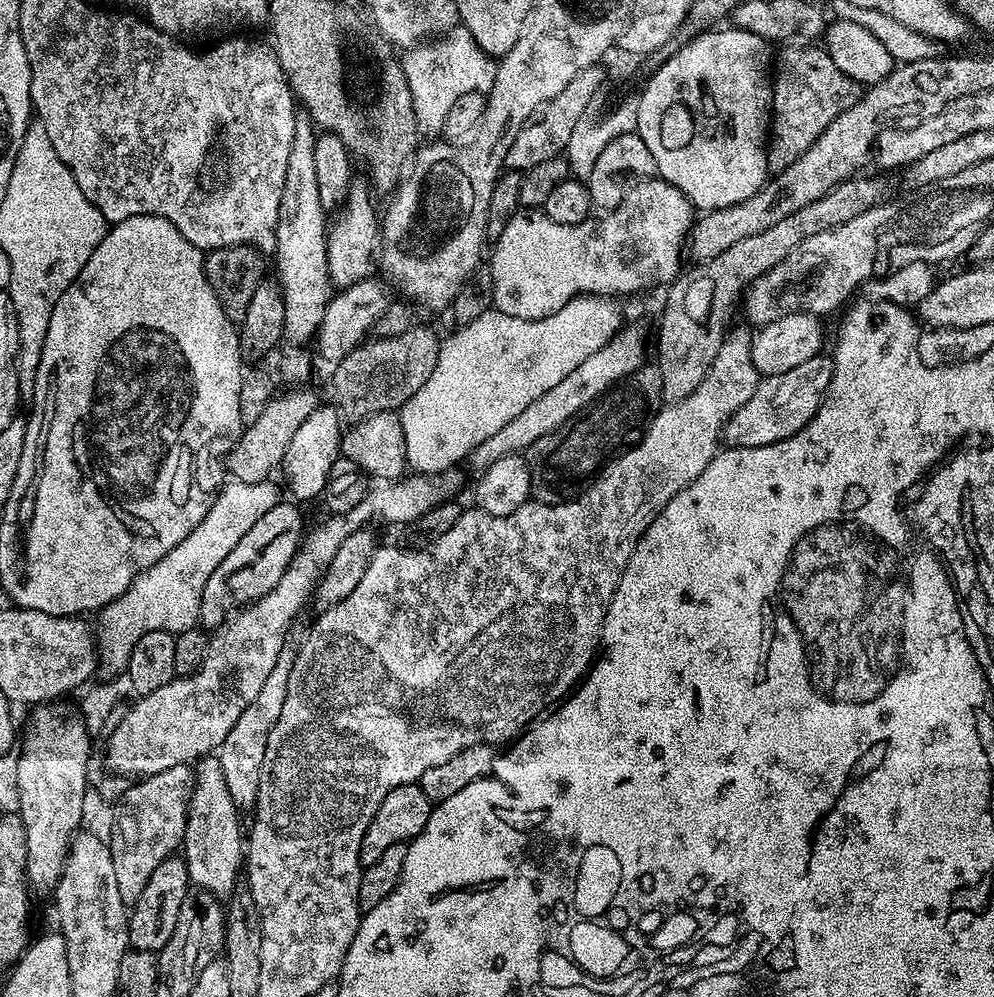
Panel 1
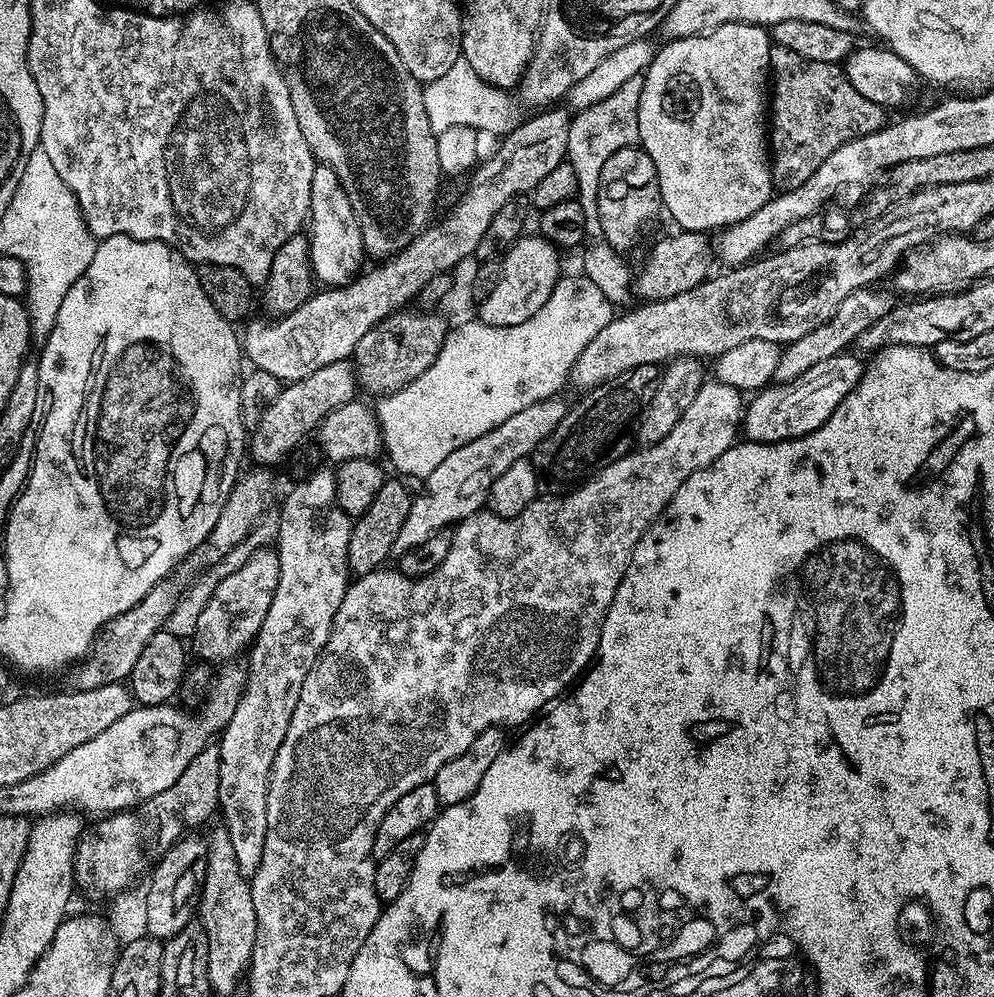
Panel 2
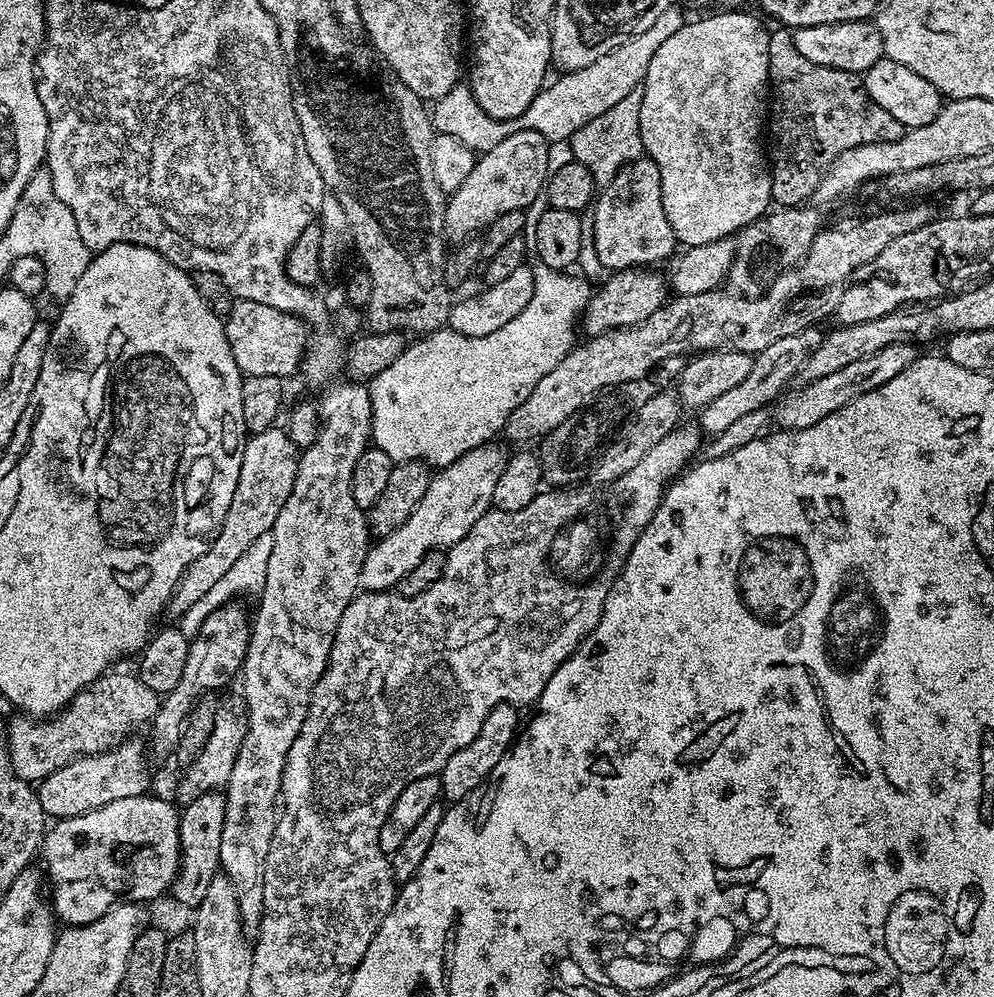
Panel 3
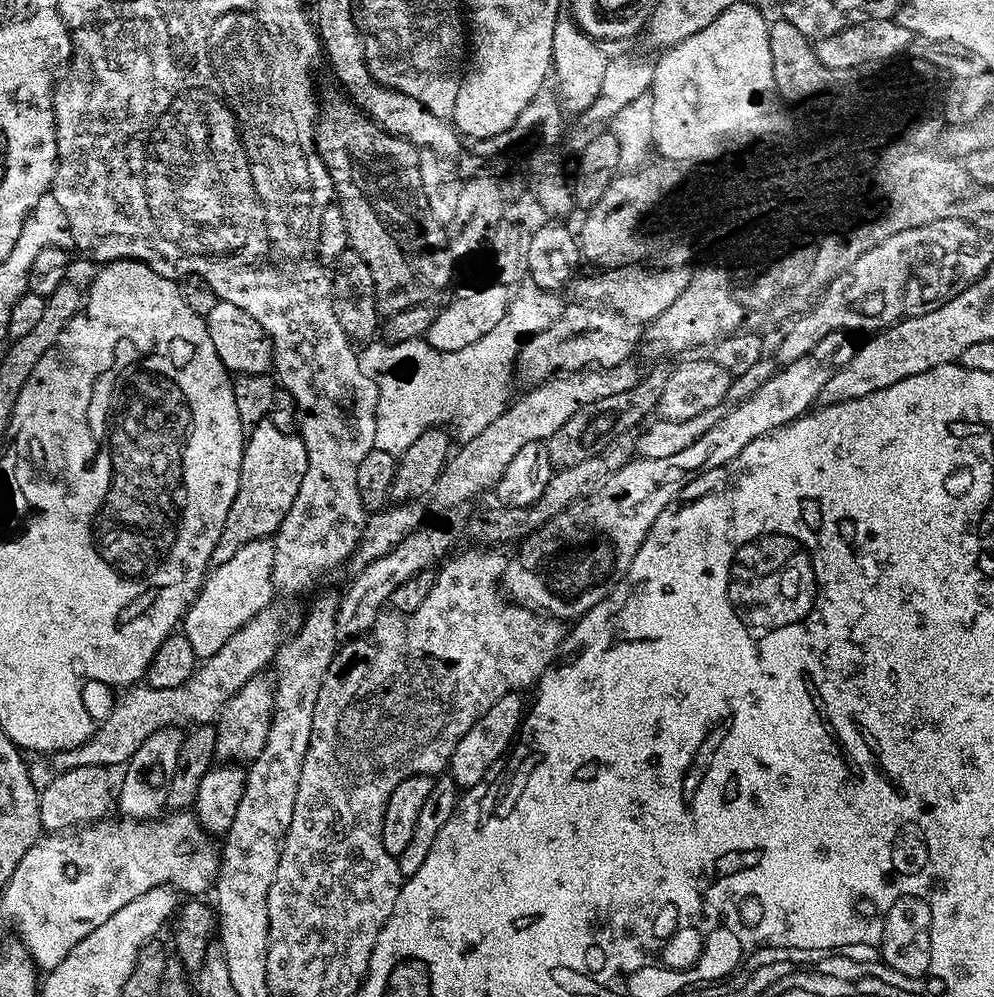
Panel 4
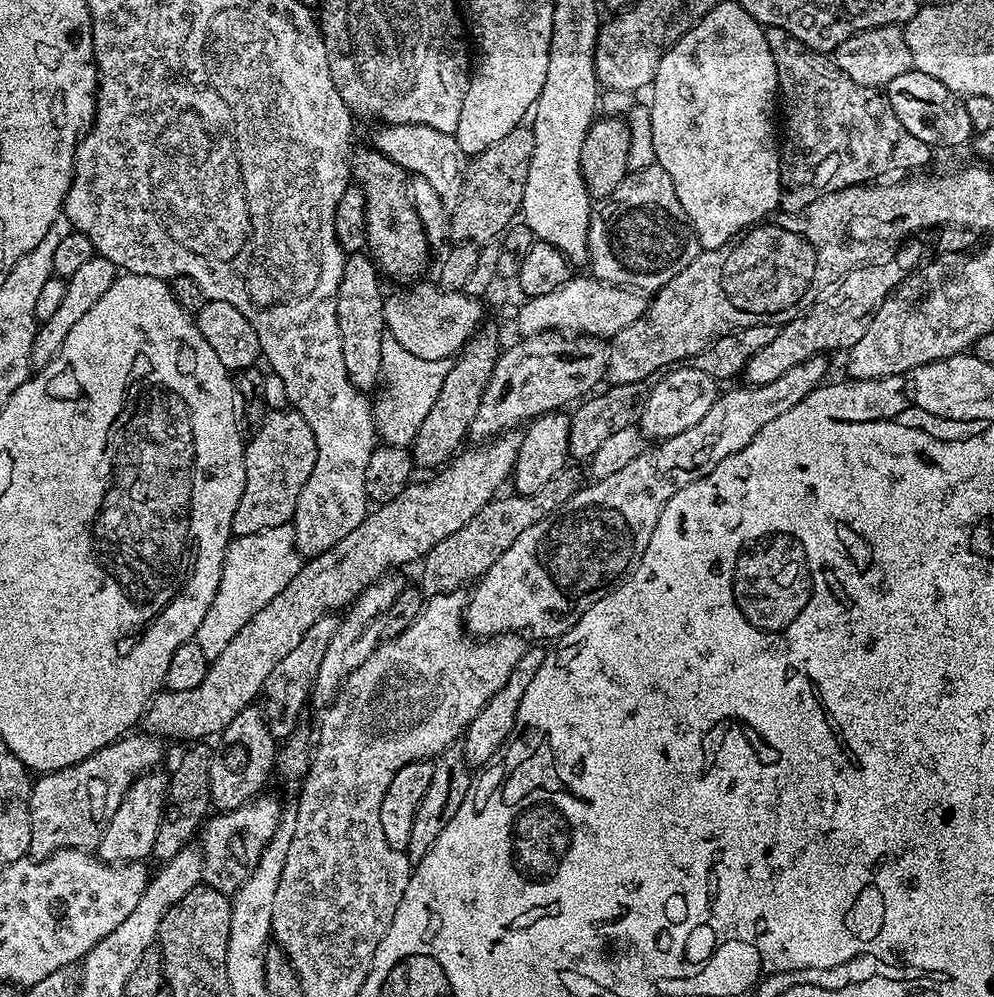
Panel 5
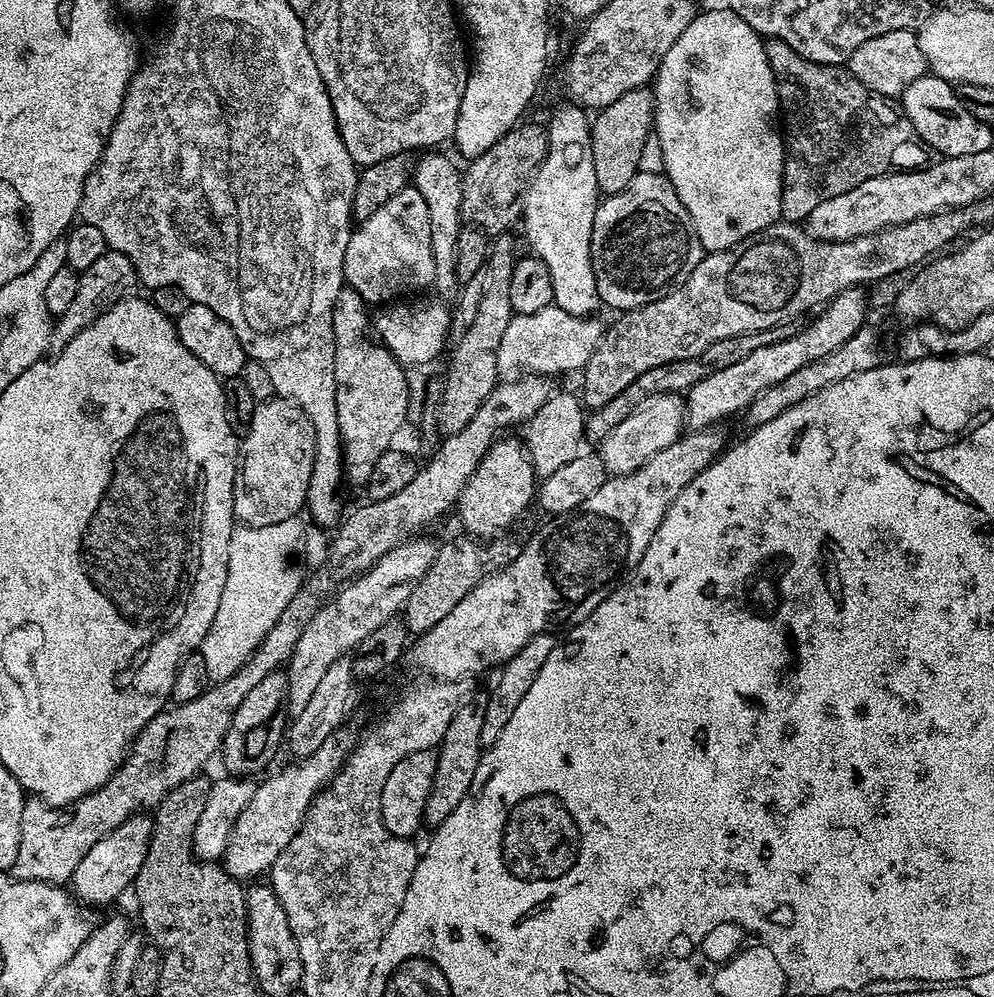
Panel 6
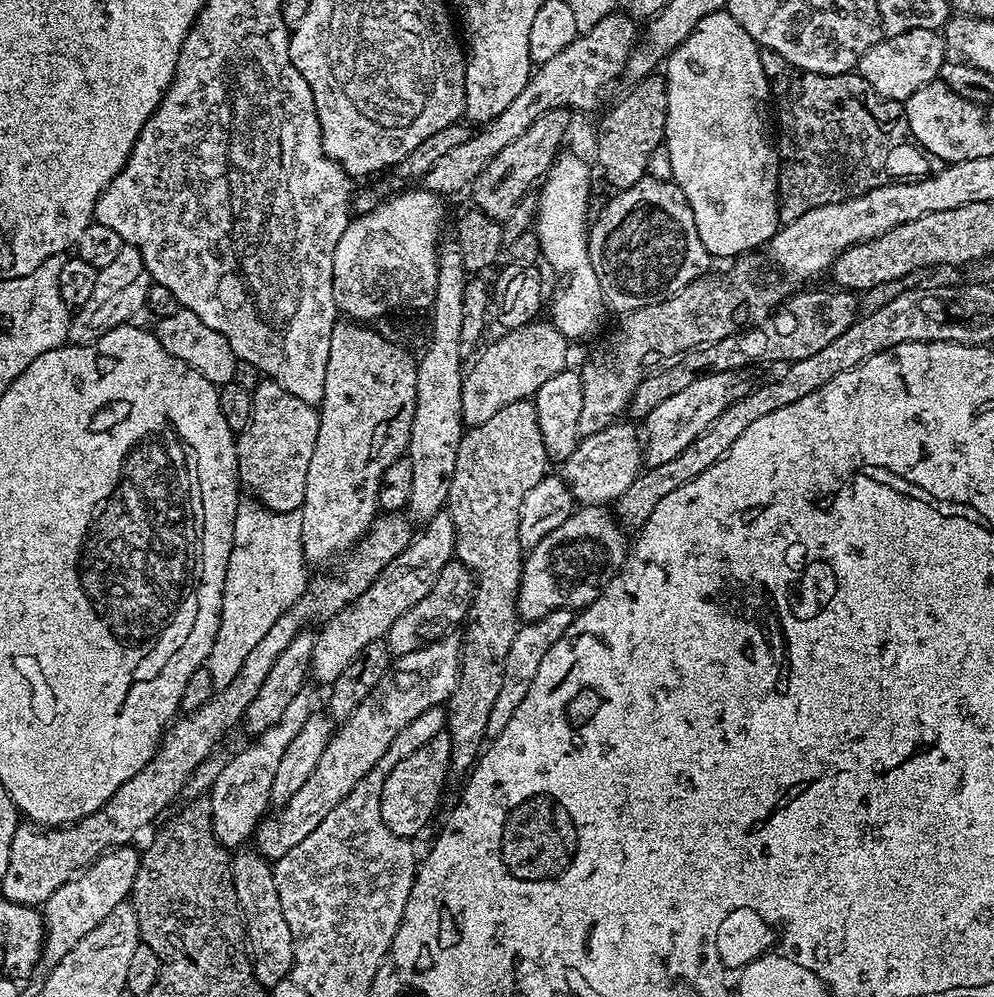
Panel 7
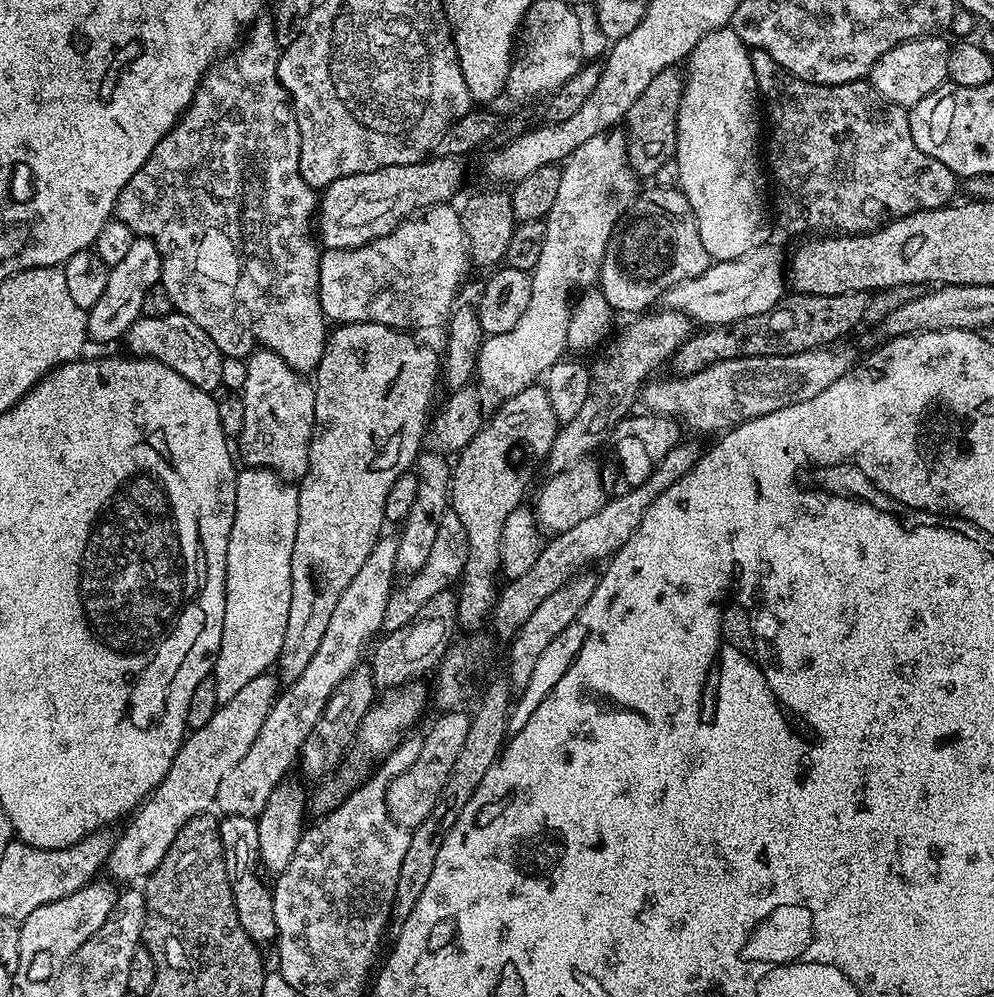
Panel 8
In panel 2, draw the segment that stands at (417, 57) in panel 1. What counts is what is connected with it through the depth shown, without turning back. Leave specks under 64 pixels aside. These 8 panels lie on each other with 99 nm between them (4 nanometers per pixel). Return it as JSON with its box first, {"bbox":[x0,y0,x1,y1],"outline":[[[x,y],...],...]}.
{"bbox":[423,58,526,138],"outline":[[[463,58],[456,60],[446,74],[423,85],[423,89],[426,118],[430,118],[430,130],[437,134],[442,130],[450,130],[450,126],[470,126],[477,134],[489,132],[495,138],[503,138],[513,132],[526,116],[525,109],[515,95],[478,78],[478,74],[474,74]]]}

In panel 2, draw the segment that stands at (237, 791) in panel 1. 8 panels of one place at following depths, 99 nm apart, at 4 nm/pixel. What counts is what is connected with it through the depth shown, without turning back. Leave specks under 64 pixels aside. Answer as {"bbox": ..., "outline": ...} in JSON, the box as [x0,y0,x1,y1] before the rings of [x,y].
{"bbox":[218,467,353,878],"outline":[[[329,467],[310,473],[301,484],[294,485],[292,493],[285,498],[284,505],[280,508],[280,529],[276,532],[274,544],[280,563],[278,590],[274,594],[274,602],[270,602],[270,610],[266,610],[266,622],[262,622],[247,653],[248,680],[244,683],[244,693],[238,702],[238,710],[234,710],[234,718],[230,718],[218,737],[218,812],[221,817],[224,815],[222,826],[228,831],[230,843],[234,846],[238,870],[249,878],[258,870],[262,862],[262,846],[266,846],[266,798],[274,754],[278,754],[278,746],[282,746],[282,738],[286,738],[286,726],[290,726],[294,706],[298,706],[302,682],[306,674],[310,674],[310,666],[314,666],[320,651],[326,646],[334,614],[338,614],[338,606],[342,606],[342,598],[350,583],[348,547],[353,517],[347,516],[341,508],[336,507],[335,502],[336,473]]]}

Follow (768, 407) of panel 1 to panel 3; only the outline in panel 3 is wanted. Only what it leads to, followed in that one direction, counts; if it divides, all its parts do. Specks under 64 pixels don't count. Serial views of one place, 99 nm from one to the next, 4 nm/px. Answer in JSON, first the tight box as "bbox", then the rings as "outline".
{"bbox":[775,342,918,432],"outline":[[[912,342],[891,344],[882,350],[878,350],[878,354],[870,354],[870,358],[850,362],[850,366],[842,366],[842,370],[838,370],[834,374],[826,374],[826,378],[807,381],[802,386],[804,388],[798,392],[794,392],[790,396],[789,394],[785,395],[775,401],[775,427],[789,432],[806,430],[806,426],[814,426],[814,422],[822,422],[826,418],[826,414],[840,412],[842,406],[853,403],[856,397],[882,387],[886,382],[890,382],[890,378],[894,378],[894,374],[900,374],[902,370],[906,370],[906,366],[910,366],[910,362],[916,360],[918,355],[916,348],[917,345]]]}

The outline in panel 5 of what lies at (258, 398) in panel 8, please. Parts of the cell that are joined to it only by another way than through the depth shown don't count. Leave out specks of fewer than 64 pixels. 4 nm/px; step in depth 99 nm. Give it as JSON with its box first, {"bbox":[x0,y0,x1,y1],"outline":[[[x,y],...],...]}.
{"bbox":[232,410,316,537],"outline":[[[294,410],[269,411],[244,446],[244,489],[232,519],[233,537],[258,534],[289,523],[296,509],[298,494],[314,470],[316,443],[306,418]]]}

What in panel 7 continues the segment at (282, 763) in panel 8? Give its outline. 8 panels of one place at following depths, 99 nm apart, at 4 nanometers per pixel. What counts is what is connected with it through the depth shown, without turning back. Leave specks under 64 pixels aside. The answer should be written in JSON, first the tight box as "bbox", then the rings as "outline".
{"bbox":[210,690,314,850],"outline":[[[305,690],[290,698],[290,706],[282,712],[282,718],[259,733],[260,738],[249,748],[244,748],[224,769],[215,773],[210,789],[212,825],[214,834],[229,850],[239,849],[253,839],[261,820],[270,808],[270,786],[274,786],[274,773],[286,746],[298,738],[298,730],[314,715],[311,691]]]}

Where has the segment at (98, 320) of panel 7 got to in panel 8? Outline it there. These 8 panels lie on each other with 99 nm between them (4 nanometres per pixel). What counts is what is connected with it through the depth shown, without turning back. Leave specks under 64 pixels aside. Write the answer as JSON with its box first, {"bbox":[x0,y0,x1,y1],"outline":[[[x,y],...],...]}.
{"bbox":[87,238,162,344],"outline":[[[147,238],[133,239],[129,253],[122,262],[111,265],[105,293],[94,306],[87,309],[88,339],[100,344],[112,344],[115,340],[123,341],[128,328],[142,315],[142,302],[146,302],[146,294],[154,285],[160,283],[160,266],[162,257],[160,248],[153,240]]]}

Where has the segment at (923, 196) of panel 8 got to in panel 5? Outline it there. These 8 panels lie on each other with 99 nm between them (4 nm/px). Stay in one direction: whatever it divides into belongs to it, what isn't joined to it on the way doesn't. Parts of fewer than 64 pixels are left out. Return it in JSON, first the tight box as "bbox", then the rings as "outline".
{"bbox":[765,28,862,214],"outline":[[[769,28],[766,31],[765,38],[766,42],[769,43],[770,52],[773,54],[773,64],[776,68],[778,78],[779,97],[783,100],[783,103],[785,100],[788,109],[801,110],[804,116],[799,120],[798,123],[790,124],[787,126],[787,138],[786,140],[785,138],[783,139],[783,142],[780,146],[781,200],[779,209],[783,213],[790,214],[796,213],[798,210],[805,209],[810,202],[817,201],[818,198],[824,196],[826,193],[834,193],[837,192],[838,189],[851,188],[856,184],[860,184],[860,178],[862,178],[862,174],[856,174],[856,172],[852,172],[852,170],[850,170],[850,166],[842,166],[842,164],[840,164],[840,160],[838,160],[838,158],[834,158],[834,156],[836,156],[834,148],[828,148],[828,136],[834,136],[832,132],[840,130],[840,126],[838,126],[838,124],[842,124],[842,122],[838,122],[838,120],[836,120],[836,104],[840,104],[838,100],[848,100],[848,92],[854,92],[854,88],[852,88],[853,80],[842,74],[842,72],[836,68],[835,63],[832,63],[825,55],[813,52],[811,48],[806,47],[802,42],[798,42],[798,38],[794,38],[790,34],[786,34],[786,30],[782,30],[781,28]]]}

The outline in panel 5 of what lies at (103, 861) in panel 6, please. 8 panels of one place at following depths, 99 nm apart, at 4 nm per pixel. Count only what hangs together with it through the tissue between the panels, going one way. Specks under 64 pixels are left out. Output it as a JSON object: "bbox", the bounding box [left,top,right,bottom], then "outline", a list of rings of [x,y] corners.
{"bbox":[98,770,168,864],"outline":[[[149,770],[140,773],[129,784],[118,810],[114,810],[114,818],[104,827],[104,833],[98,845],[100,859],[109,864],[121,862],[140,862],[152,856],[152,847],[158,834],[160,819],[164,813],[164,793],[168,790],[165,773],[160,770]]]}

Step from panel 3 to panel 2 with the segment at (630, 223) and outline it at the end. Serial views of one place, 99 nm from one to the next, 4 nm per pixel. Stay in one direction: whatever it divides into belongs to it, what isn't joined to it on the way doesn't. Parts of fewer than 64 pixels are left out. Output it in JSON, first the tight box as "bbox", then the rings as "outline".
{"bbox":[598,146,661,254],"outline":[[[639,146],[616,150],[606,160],[606,164],[602,166],[601,181],[598,182],[598,217],[601,218],[602,231],[605,234],[606,242],[620,254],[626,253],[627,248],[635,246],[640,231],[656,215],[661,215],[661,212],[658,170],[654,170],[654,162],[650,158],[650,154],[646,154],[644,149]]]}

